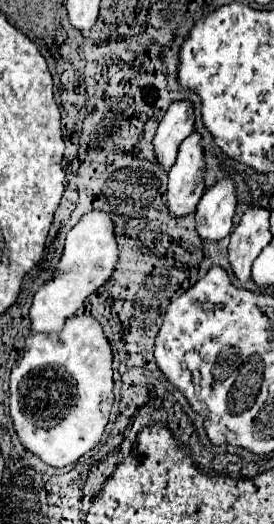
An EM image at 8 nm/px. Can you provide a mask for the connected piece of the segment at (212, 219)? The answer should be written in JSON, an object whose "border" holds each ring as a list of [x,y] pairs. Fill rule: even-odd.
{"border":[[[231,177],[219,179],[213,187],[209,187],[195,211],[197,233],[203,239],[217,241],[231,233],[233,215],[237,205],[237,185]]]}

